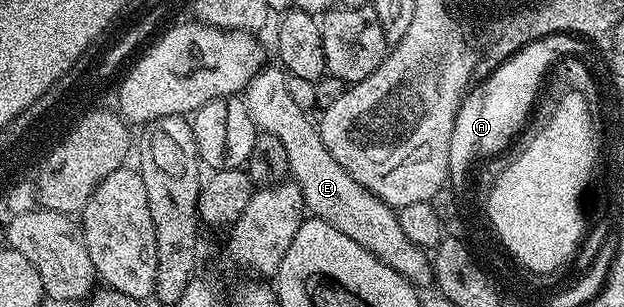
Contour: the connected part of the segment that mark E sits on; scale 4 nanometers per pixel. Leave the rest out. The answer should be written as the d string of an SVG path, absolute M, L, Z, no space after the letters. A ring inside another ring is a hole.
M267 64L253 77L244 90L244 100L259 130L268 135L276 135L276 139L280 139L284 151L288 151L289 176L294 184L300 187L303 206L309 212L311 209L314 212L311 214L317 220L332 223L332 227L336 227L336 231L344 231L344 235L348 235L348 239L356 239L356 243L360 243L360 247L364 247L369 253L376 255L384 263L388 263L388 267L392 267L400 275L404 275L415 283L429 282L432 277L431 258L424 251L420 251L417 244L412 243L412 239L408 239L408 235L404 235L404 230L400 228L398 222L397 212L372 195L363 185L356 183L356 179L352 179L352 175L348 175L348 171L344 171L344 167L340 167L340 163L336 163L336 159L332 159L328 147L324 147L322 136L318 134L317 124L313 120L310 122L311 114L305 109L296 107L296 103L288 96L287 74L277 64L274 65Z

